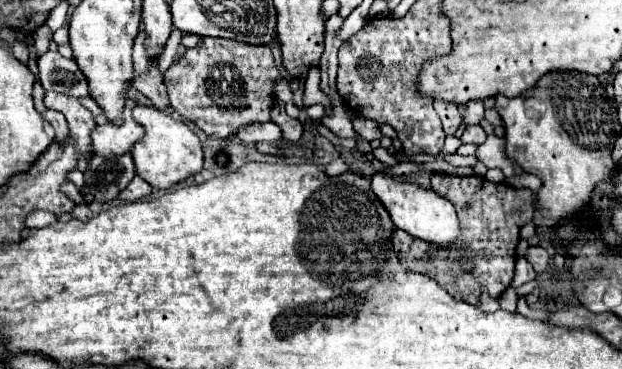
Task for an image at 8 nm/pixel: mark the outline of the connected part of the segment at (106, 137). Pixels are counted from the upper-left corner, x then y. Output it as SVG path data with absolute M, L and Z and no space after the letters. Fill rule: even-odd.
M126 101L122 125L106 123L96 127L92 131L92 145L96 155L124 155L142 137L144 137L144 129L132 119L132 107L128 107L128 101Z

